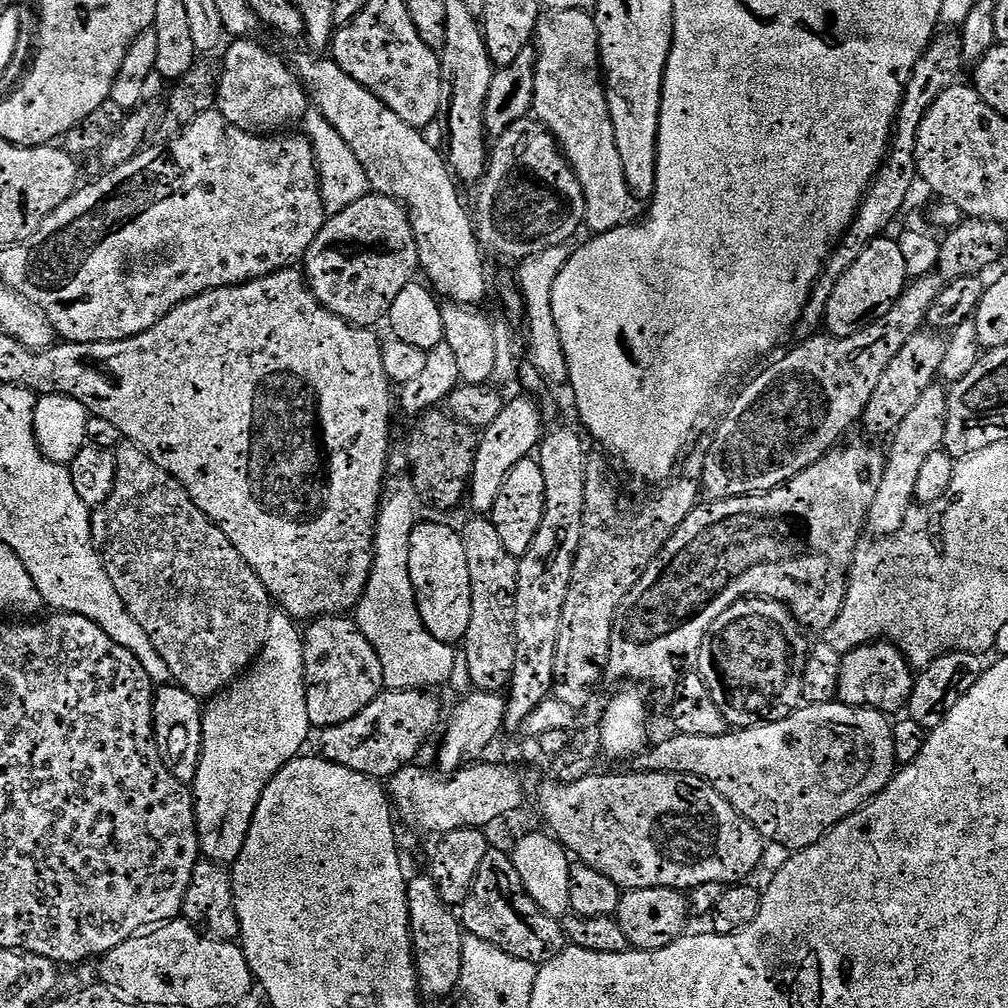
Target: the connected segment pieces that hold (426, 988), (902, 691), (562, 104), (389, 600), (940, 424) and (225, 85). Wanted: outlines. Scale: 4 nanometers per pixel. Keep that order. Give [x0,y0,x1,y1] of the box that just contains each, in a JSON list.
[[407,875,466,1000],[836,640,914,714],[534,8,630,234],[354,486,458,690],[867,382,949,538],[218,38,310,134]]

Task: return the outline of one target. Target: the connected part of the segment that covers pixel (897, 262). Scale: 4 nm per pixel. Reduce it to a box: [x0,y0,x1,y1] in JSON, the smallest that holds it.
[824,238,910,334]

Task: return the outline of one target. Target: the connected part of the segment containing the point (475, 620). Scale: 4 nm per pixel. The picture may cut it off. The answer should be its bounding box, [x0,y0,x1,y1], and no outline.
[462,518,517,693]

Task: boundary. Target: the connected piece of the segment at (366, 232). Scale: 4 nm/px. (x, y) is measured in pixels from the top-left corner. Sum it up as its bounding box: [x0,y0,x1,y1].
[302,194,421,326]

